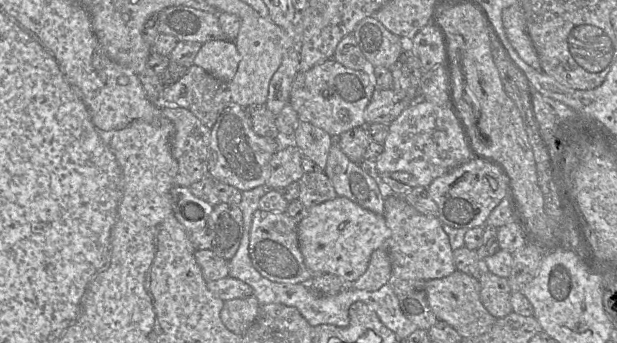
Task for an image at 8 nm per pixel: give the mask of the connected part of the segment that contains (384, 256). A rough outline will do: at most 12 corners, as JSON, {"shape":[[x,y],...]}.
{"shape":[[384,248],[371,254],[366,271],[344,288],[376,291],[390,283]]}

